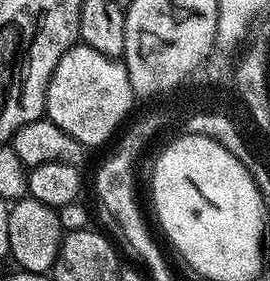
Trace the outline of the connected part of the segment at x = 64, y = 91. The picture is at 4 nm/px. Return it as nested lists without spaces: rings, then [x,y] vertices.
[[[75,43],[71,45],[70,49],[64,51],[64,55],[52,71],[46,88],[45,116],[52,123],[56,123],[56,127],[60,127],[60,131],[64,131],[72,139],[79,141],[82,146],[91,147],[90,145],[104,144],[114,132],[113,137],[123,128],[122,120],[129,115],[134,101],[136,102],[134,88],[128,79],[126,66],[119,58],[109,57],[92,47]]]

